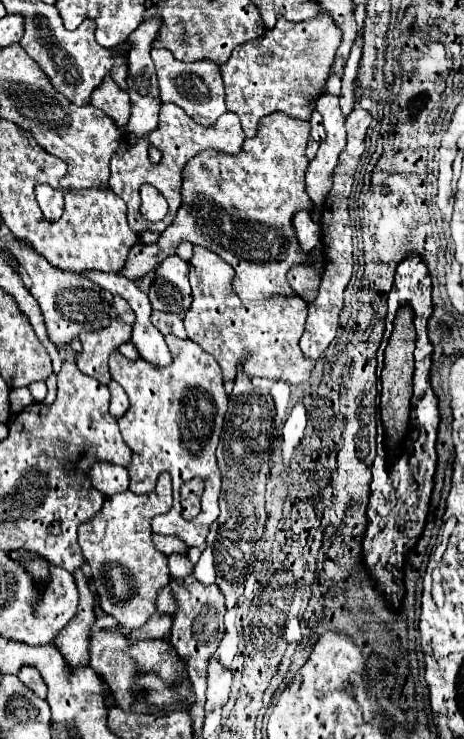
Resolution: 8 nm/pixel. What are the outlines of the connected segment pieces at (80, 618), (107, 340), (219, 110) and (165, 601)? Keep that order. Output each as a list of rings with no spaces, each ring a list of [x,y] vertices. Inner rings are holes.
[[[78,569],[74,571],[74,579],[80,591],[80,607],[76,617],[62,629],[62,633],[54,639],[60,653],[70,665],[88,665],[88,637],[92,633],[92,625],[96,621],[92,613],[94,595],[90,591],[90,583],[86,575]]]
[[[112,321],[110,327],[90,333],[80,333],[82,351],[76,357],[76,365],[82,373],[98,379],[102,385],[110,381],[108,357],[122,345],[128,343],[132,325],[124,321]]]
[[[152,49],[152,61],[158,75],[162,103],[176,103],[196,123],[204,127],[210,127],[212,123],[216,123],[216,119],[226,111],[222,75],[220,75],[220,67],[214,61],[184,63],[184,61],[178,61],[168,49]]]
[[[164,587],[164,589],[160,589],[160,593],[158,593],[158,601],[156,601],[156,607],[158,607],[158,613],[174,613],[174,597],[172,597],[172,593],[170,593],[170,589],[168,587]]]

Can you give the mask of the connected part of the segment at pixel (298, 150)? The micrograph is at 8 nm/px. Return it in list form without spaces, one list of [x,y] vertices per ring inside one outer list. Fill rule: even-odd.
[[[272,113],[260,121],[258,135],[246,139],[238,155],[226,155],[216,149],[208,149],[202,151],[200,157],[192,157],[182,173],[184,177],[182,205],[176,213],[176,219],[172,221],[172,225],[168,225],[168,229],[160,233],[160,239],[156,243],[152,245],[136,243],[130,249],[128,263],[120,271],[120,275],[128,277],[130,281],[136,281],[144,273],[154,271],[164,261],[164,257],[172,255],[180,241],[190,241],[192,245],[208,247],[234,267],[236,277],[232,279],[232,287],[244,303],[272,295],[292,295],[294,291],[286,281],[286,271],[288,267],[304,263],[308,259],[308,255],[302,253],[292,229],[292,215],[302,209],[306,211],[312,205],[310,197],[304,191],[304,173],[308,167],[304,151],[308,137],[310,137],[308,121],[292,119],[286,113]]]

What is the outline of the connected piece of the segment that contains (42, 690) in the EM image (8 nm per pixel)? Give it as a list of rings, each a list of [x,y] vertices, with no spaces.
[[[22,667],[20,673],[18,673],[18,677],[20,677],[20,681],[22,681],[24,685],[28,685],[38,697],[46,699],[46,685],[44,685],[44,679],[40,677],[40,673],[38,673],[36,669],[32,669],[32,667]]]

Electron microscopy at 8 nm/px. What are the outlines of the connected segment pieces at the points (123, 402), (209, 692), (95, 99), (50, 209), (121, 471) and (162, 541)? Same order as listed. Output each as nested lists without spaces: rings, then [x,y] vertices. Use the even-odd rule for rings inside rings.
[[[114,379],[108,383],[108,391],[110,391],[110,413],[114,417],[120,417],[128,409],[128,397]]]
[[[216,659],[210,661],[208,673],[206,673],[206,713],[222,707],[228,701],[230,695],[230,683],[232,683],[232,671],[224,669]]]
[[[110,77],[104,79],[104,83],[96,89],[96,93],[92,93],[90,103],[102,109],[106,115],[110,115],[120,127],[120,131],[124,131],[124,125],[128,123],[130,117],[130,97]]]
[[[38,185],[36,187],[36,199],[40,203],[40,207],[44,209],[46,219],[58,219],[64,211],[64,199],[62,193],[52,189],[50,185]]]
[[[96,463],[90,469],[90,481],[98,491],[110,497],[128,489],[128,471],[126,467],[118,467],[112,463]]]
[[[152,533],[152,543],[156,545],[156,549],[160,553],[166,553],[166,555],[172,555],[172,553],[180,553],[180,555],[186,555],[188,553],[188,545],[184,545],[184,541],[180,541],[178,537],[168,537],[168,535],[156,535]]]

